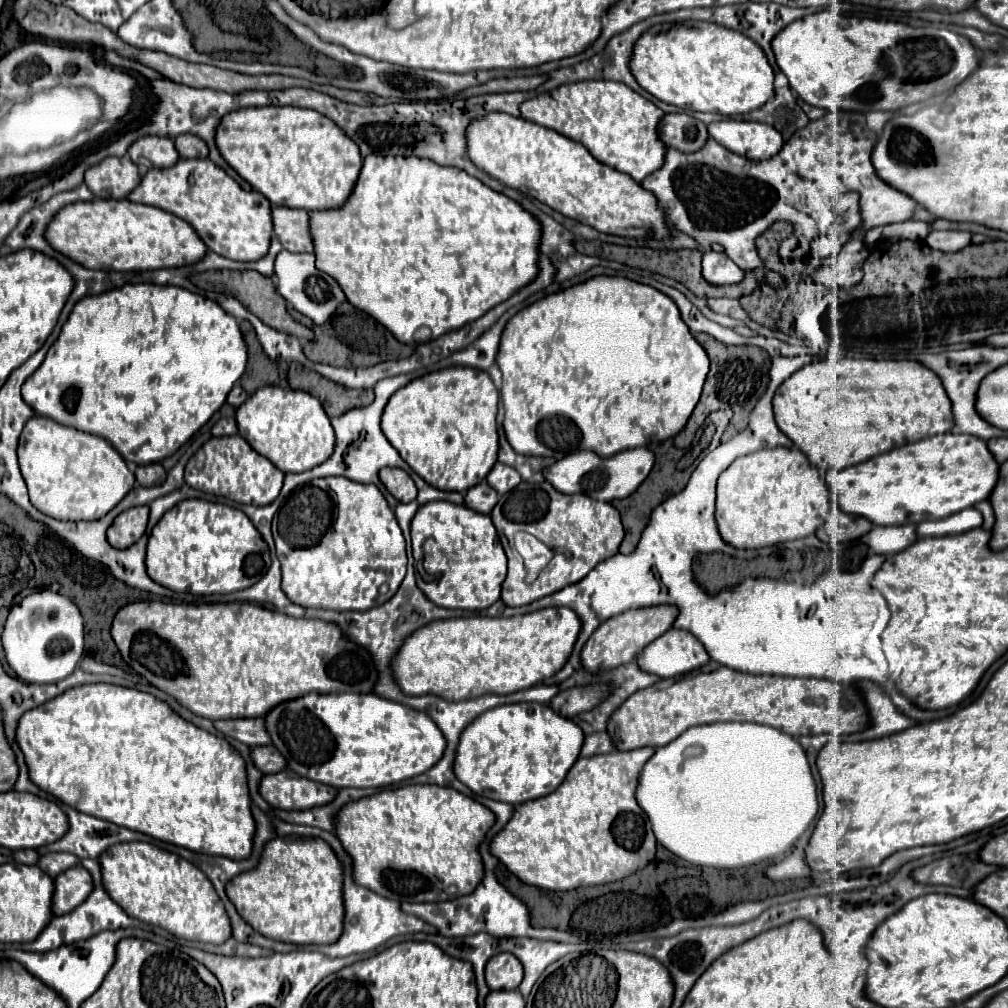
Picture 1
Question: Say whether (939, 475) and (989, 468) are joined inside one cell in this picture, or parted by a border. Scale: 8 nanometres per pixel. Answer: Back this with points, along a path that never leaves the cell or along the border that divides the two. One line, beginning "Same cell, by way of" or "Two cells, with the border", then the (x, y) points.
Same cell, by way of (940, 484), (953, 491)

